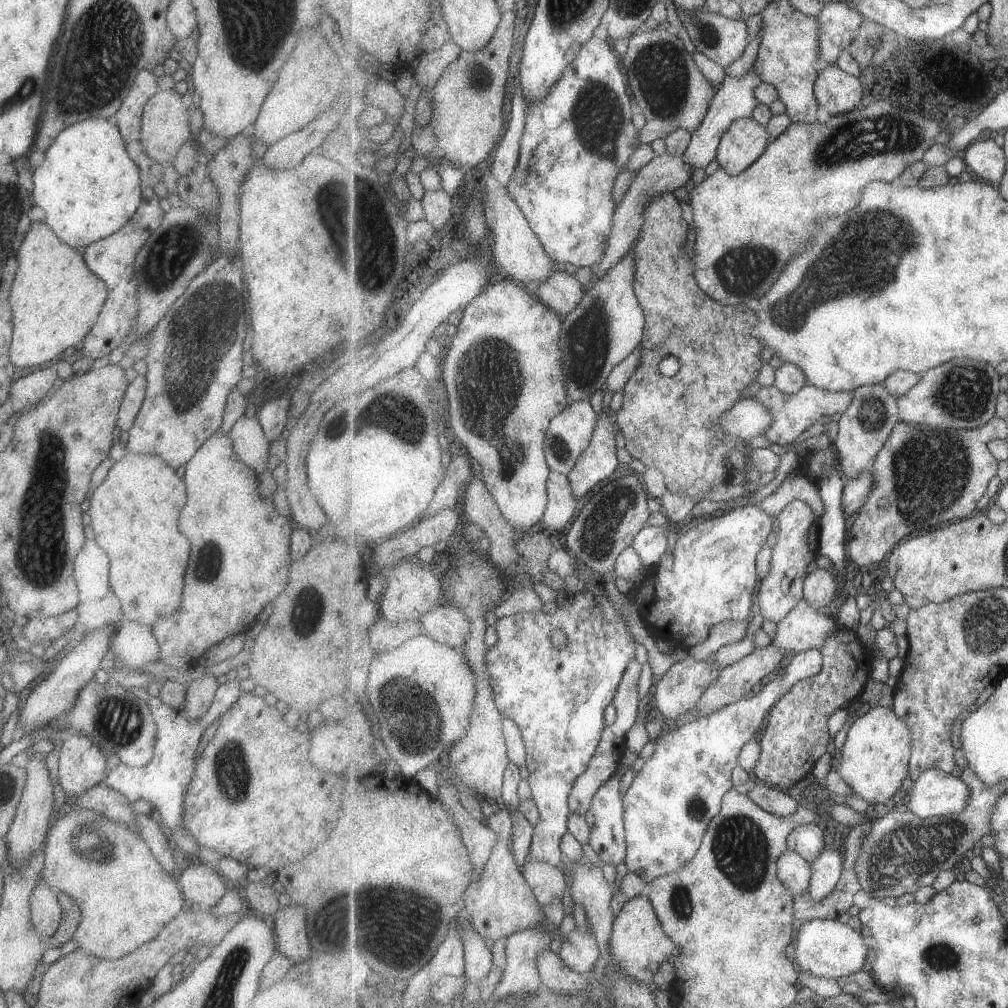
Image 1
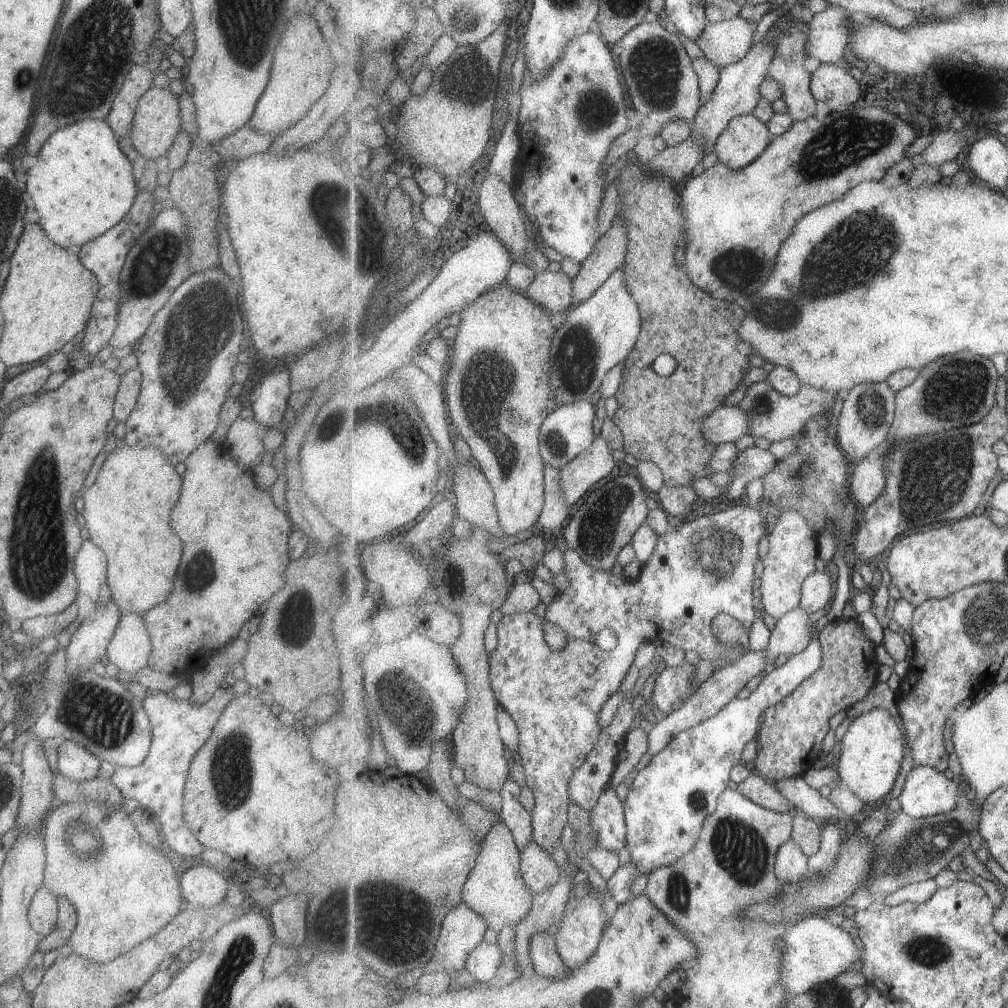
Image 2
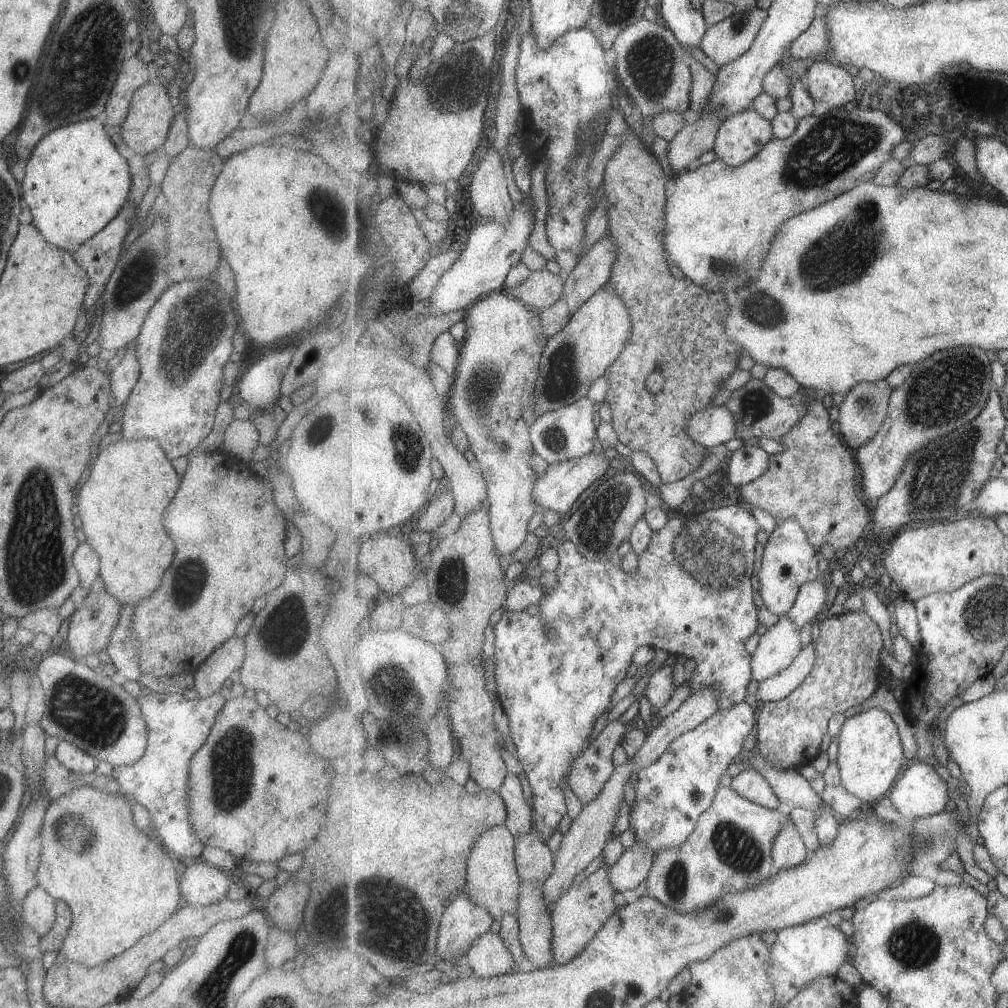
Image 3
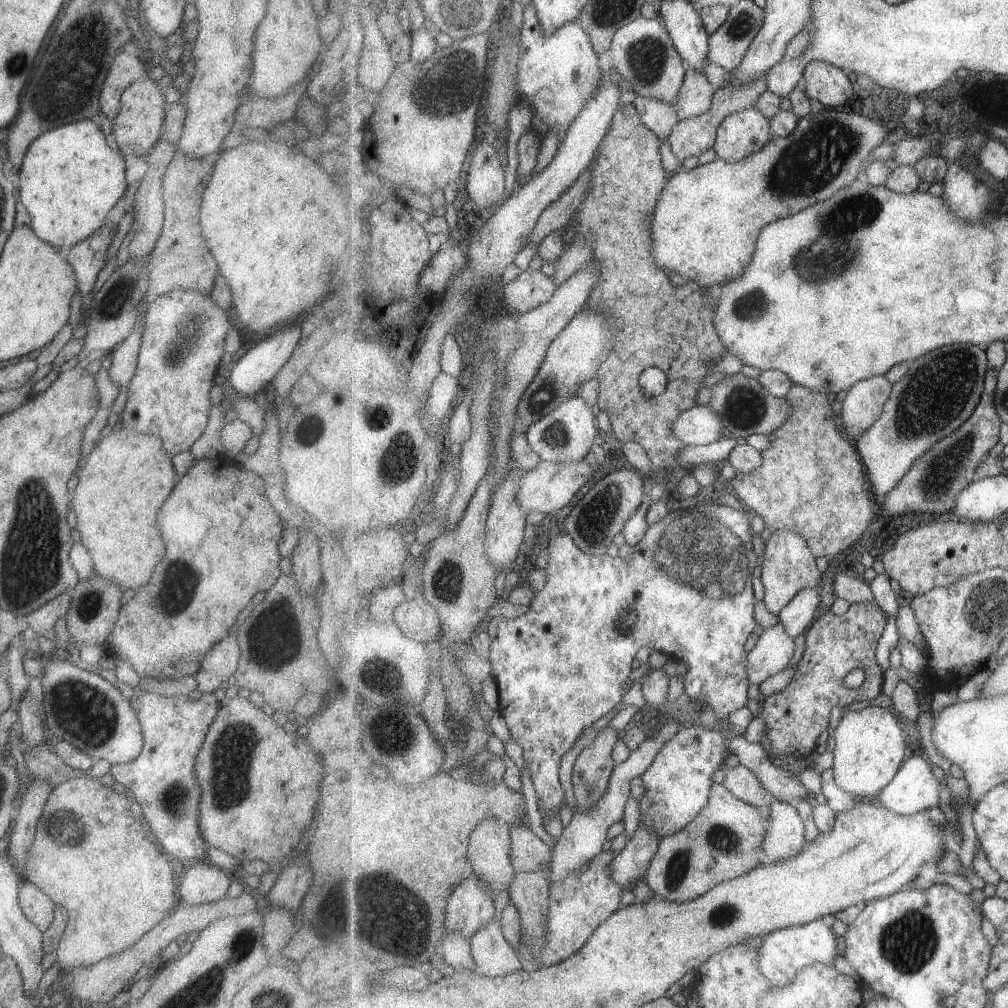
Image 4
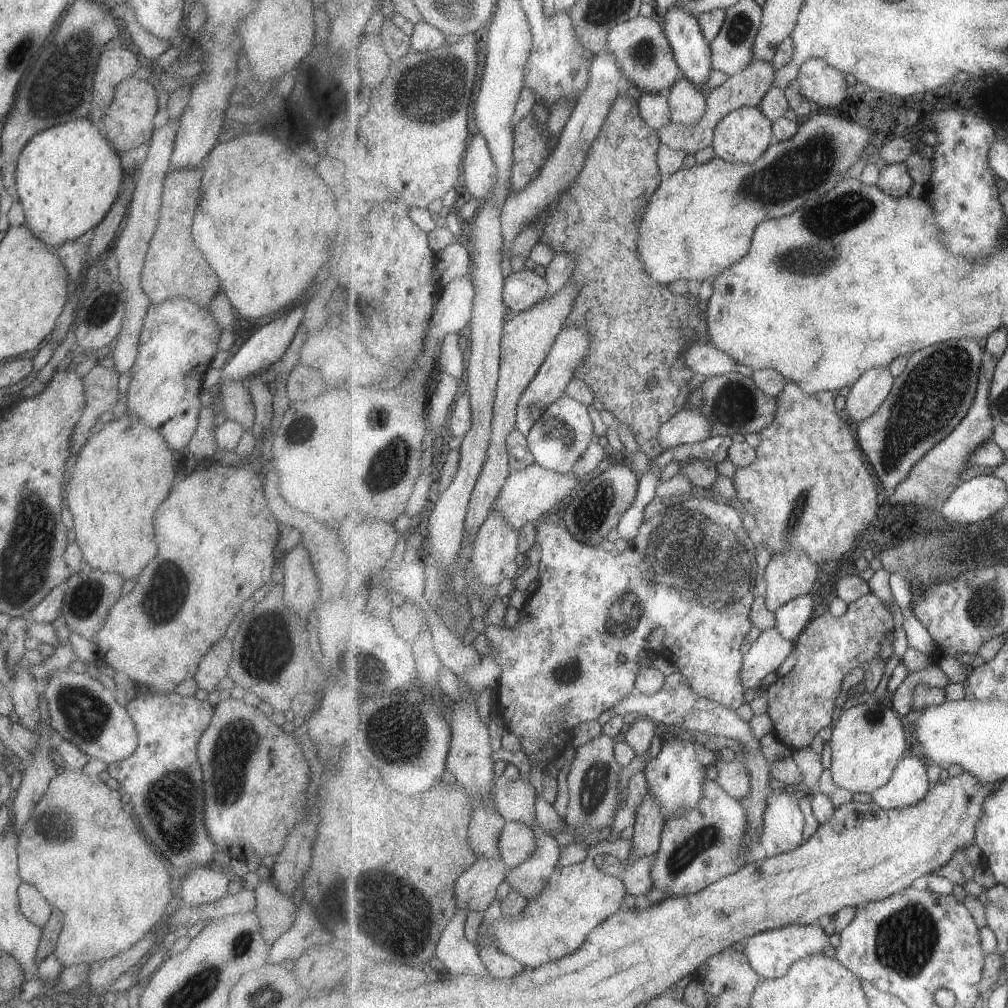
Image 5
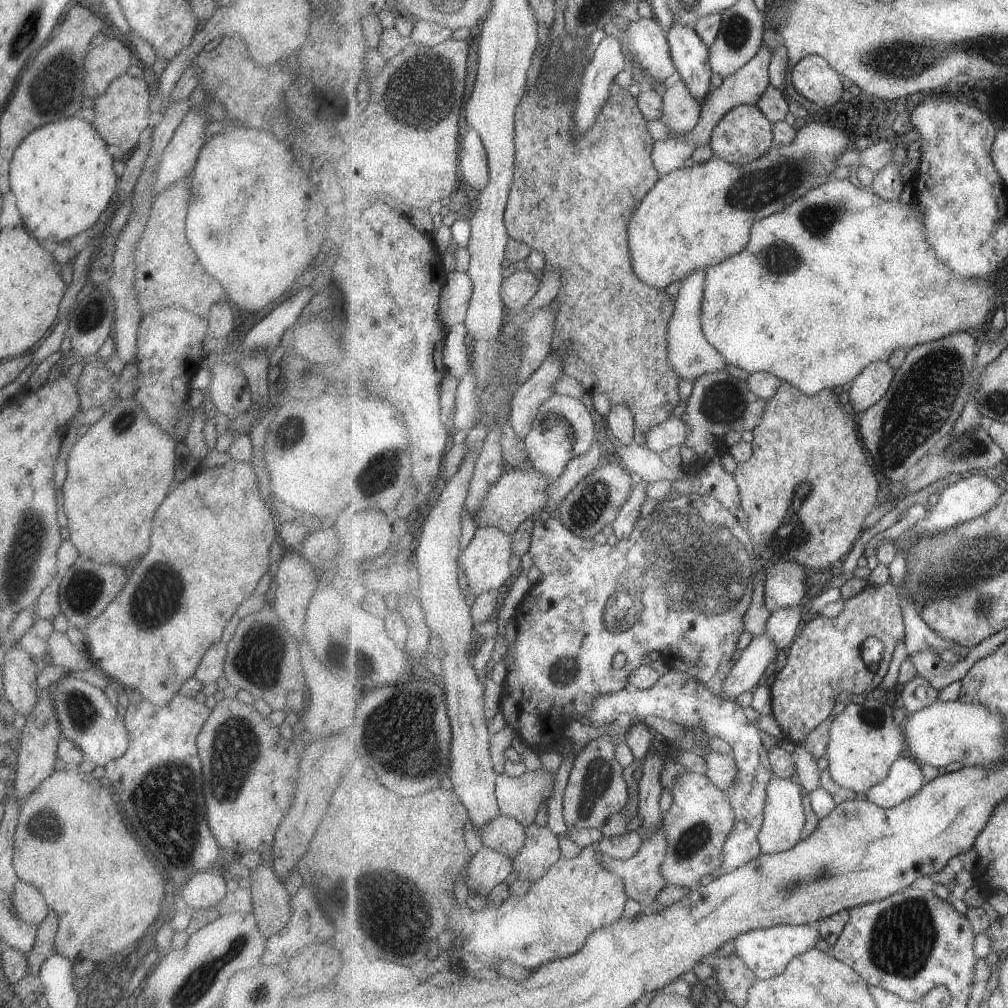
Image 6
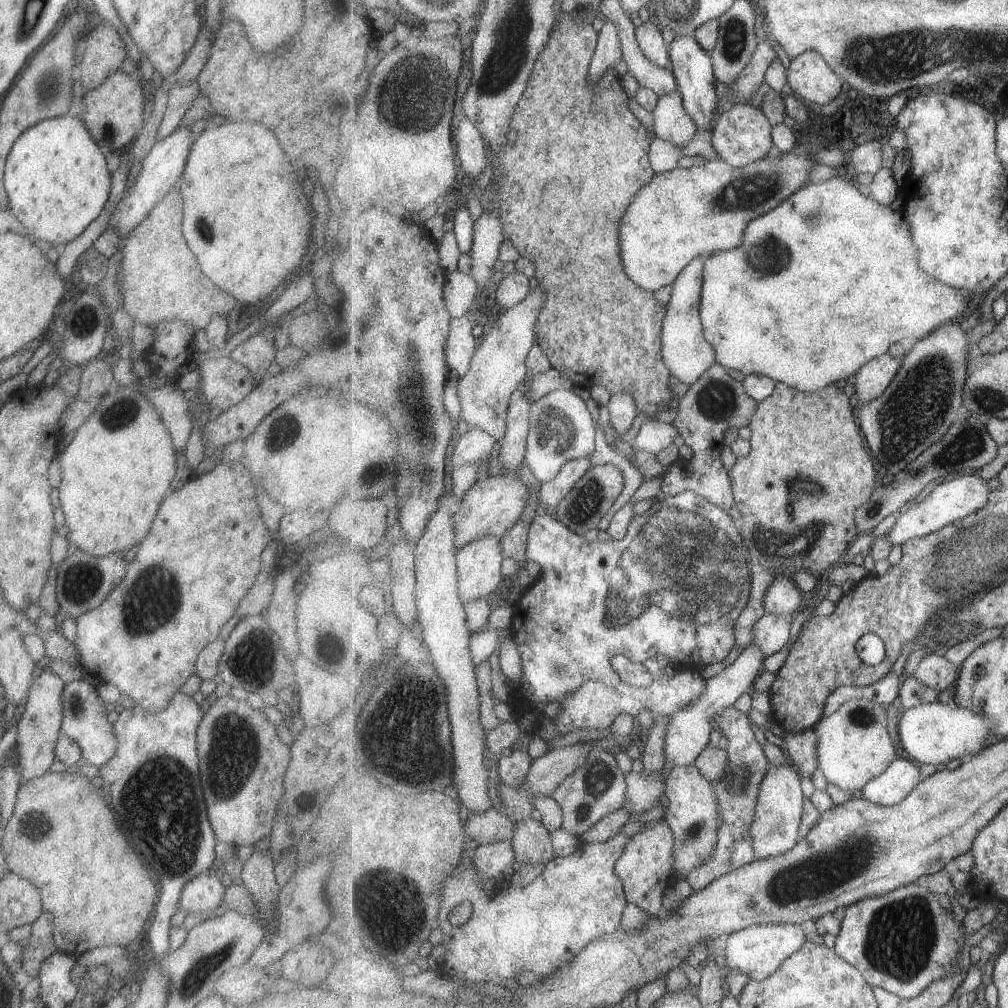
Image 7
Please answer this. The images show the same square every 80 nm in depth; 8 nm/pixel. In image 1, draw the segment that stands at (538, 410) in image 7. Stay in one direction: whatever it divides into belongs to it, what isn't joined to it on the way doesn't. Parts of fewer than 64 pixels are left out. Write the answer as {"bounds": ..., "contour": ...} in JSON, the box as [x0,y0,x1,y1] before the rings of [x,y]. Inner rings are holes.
{"bounds":[546,399,598,476],"contour":[[[583,399],[569,405],[550,422],[546,434],[546,459],[552,471],[569,476],[578,463],[578,458],[591,446],[592,438],[598,426],[595,408],[591,400]]]}

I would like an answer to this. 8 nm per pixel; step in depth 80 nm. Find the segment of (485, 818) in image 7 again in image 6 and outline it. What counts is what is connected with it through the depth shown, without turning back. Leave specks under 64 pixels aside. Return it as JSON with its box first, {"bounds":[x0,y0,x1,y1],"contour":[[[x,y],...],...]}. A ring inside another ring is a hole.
{"bounds":[476,815,526,860],"contour":[[[499,815],[485,823],[476,833],[481,836],[483,846],[506,854],[513,860],[518,857],[526,843],[526,826],[505,815]]]}

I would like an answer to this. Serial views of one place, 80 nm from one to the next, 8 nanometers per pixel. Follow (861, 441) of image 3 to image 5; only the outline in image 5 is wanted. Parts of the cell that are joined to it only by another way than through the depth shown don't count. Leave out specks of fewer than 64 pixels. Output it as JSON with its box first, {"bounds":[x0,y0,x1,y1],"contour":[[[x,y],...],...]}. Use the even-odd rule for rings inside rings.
{"bounds":[844,368,895,425],"contour":[[[871,368],[850,388],[844,414],[853,425],[866,420],[891,395],[895,377],[890,368]]]}

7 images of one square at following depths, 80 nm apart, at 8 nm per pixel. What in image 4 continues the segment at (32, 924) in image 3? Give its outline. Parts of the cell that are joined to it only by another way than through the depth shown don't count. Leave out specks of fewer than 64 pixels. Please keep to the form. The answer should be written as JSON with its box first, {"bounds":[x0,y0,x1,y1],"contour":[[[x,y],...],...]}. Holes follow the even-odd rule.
{"bounds":[18,881,54,933],"contour":[[[23,881],[19,886],[18,900],[23,915],[43,933],[53,920],[54,904],[35,885]]]}

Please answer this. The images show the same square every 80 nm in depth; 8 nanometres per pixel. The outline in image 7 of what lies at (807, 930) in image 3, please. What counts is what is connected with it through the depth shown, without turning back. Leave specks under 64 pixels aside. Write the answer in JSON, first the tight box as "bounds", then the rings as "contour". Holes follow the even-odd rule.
{"bounds":[725,923,809,981],"contour":[[[793,923],[753,925],[729,935],[726,940],[725,972],[741,971],[751,980],[762,981],[774,973],[784,960],[801,950],[809,940],[803,926]]]}

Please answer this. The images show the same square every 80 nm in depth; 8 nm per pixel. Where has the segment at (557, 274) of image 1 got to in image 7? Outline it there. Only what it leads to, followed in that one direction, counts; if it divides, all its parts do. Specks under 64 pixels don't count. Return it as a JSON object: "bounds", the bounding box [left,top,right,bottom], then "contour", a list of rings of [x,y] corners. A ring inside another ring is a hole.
{"bounds":[496,269,531,310],"contour":[[[507,269],[507,275],[497,284],[496,300],[501,310],[523,302],[531,292],[531,280],[523,272]]]}

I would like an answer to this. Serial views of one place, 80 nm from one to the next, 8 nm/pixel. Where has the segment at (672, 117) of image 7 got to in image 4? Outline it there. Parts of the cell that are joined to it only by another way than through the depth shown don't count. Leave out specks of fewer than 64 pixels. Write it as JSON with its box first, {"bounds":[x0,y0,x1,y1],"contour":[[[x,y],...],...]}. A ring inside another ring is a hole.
{"bounds":[675,67,715,120],"contour":[[[688,67],[686,80],[683,80],[683,87],[679,90],[679,100],[675,104],[679,120],[703,116],[711,108],[715,92],[704,72]]]}

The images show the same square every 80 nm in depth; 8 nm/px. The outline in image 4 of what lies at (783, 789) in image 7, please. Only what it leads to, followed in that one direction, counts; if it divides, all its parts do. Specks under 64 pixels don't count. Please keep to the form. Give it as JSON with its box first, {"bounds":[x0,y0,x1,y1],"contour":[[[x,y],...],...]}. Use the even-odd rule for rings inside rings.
{"bounds":[764,800,807,862],"contour":[[[777,800],[768,809],[769,823],[764,854],[769,862],[781,862],[801,854],[807,848],[806,826],[796,805]]]}

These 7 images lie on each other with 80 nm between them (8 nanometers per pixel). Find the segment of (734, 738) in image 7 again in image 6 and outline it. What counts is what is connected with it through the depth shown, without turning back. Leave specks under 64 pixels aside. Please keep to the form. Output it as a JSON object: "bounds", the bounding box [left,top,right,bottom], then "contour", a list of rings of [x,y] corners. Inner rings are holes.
{"bounds":[580,669,774,880],"contour":[[[669,669],[663,671],[660,681],[652,689],[641,690],[627,686],[613,695],[600,695],[594,701],[592,712],[589,715],[583,715],[584,719],[580,719],[581,722],[600,727],[617,720],[621,714],[625,713],[629,713],[636,722],[644,722],[647,717],[663,718],[687,729],[700,729],[707,733],[707,736],[717,736],[731,745],[733,756],[736,758],[738,780],[725,792],[734,806],[736,823],[723,847],[724,863],[716,869],[713,875],[709,876],[710,880],[732,873],[763,854],[759,833],[764,823],[768,787],[774,778],[774,772],[770,754],[763,746],[759,728],[757,724],[748,719],[744,709],[731,700],[725,700],[713,694],[706,684],[701,683],[695,677],[677,669]]]}

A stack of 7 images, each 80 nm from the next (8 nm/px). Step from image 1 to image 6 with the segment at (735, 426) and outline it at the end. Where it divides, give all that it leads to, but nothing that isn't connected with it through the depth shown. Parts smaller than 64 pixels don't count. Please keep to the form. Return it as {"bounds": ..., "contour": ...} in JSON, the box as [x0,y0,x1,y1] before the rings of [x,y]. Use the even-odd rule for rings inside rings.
{"bounds":[643,416,691,454],"contour":[[[672,416],[647,433],[646,444],[643,446],[661,454],[671,446],[684,444],[691,431],[690,426],[681,417]]]}

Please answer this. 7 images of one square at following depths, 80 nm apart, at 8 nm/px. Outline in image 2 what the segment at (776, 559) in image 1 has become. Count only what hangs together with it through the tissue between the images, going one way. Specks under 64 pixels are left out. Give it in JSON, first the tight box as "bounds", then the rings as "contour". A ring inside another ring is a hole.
{"bounds":[760,511,819,619],"contour":[[[787,511],[779,515],[769,533],[770,551],[762,560],[760,592],[763,610],[780,619],[802,604],[802,586],[806,578],[815,572],[819,558],[819,540],[808,520],[799,511]]]}

